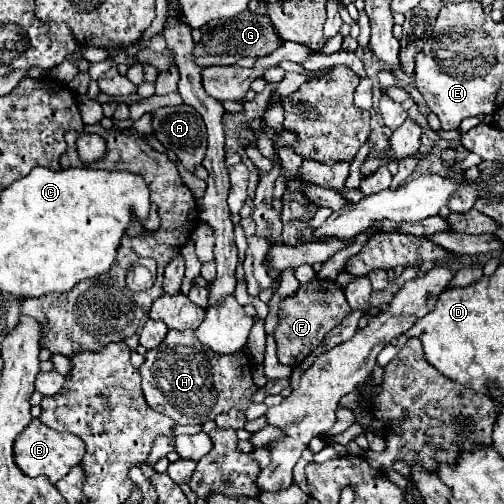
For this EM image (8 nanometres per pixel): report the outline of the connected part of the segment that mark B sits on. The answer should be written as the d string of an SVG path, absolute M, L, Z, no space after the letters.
M33 419L31 425L17 437L17 441L13 445L13 451L15 451L15 463L19 465L19 469L25 475L29 475L29 477L45 475L51 483L57 483L75 465L81 463L83 453L85 453L85 445L83 445L83 441L77 435L53 431L47 425L43 425L39 419Z

